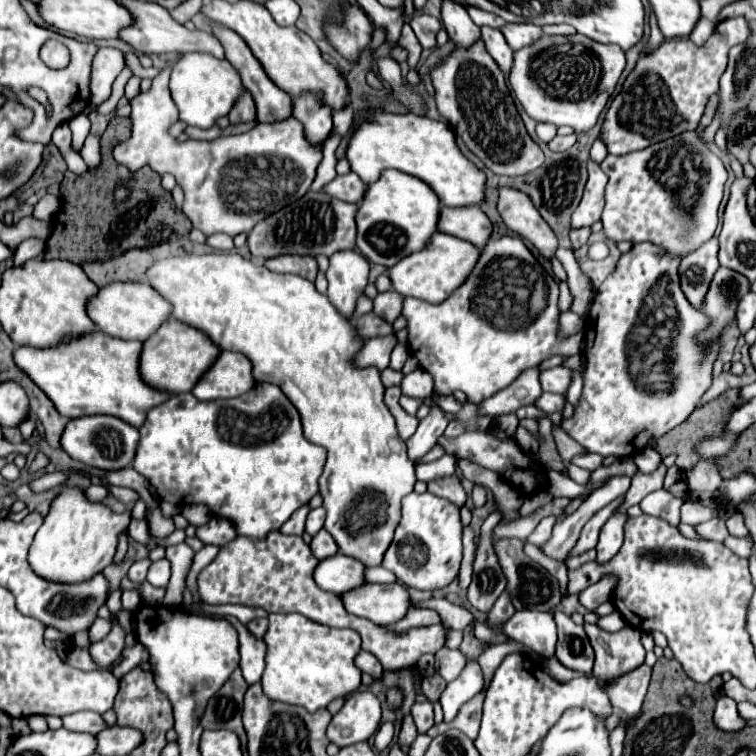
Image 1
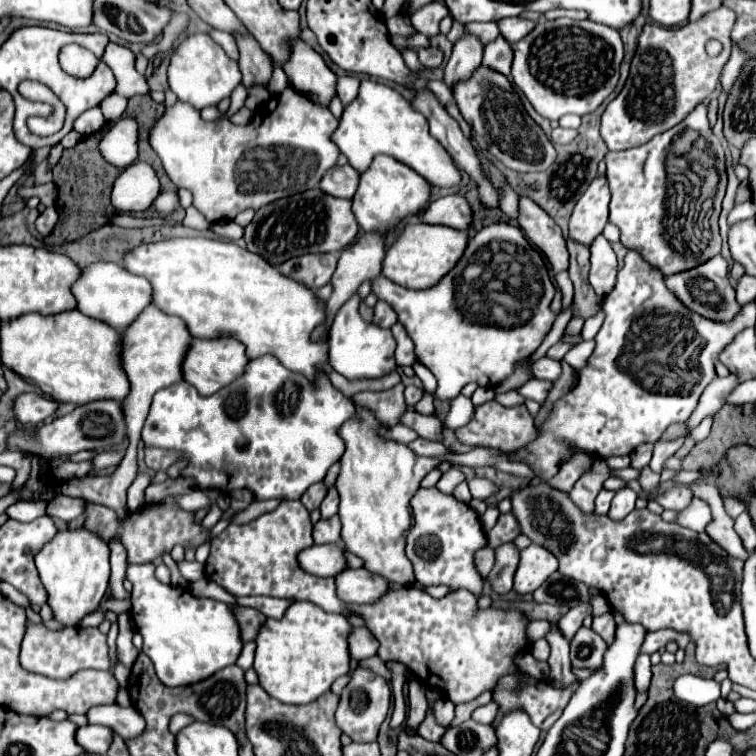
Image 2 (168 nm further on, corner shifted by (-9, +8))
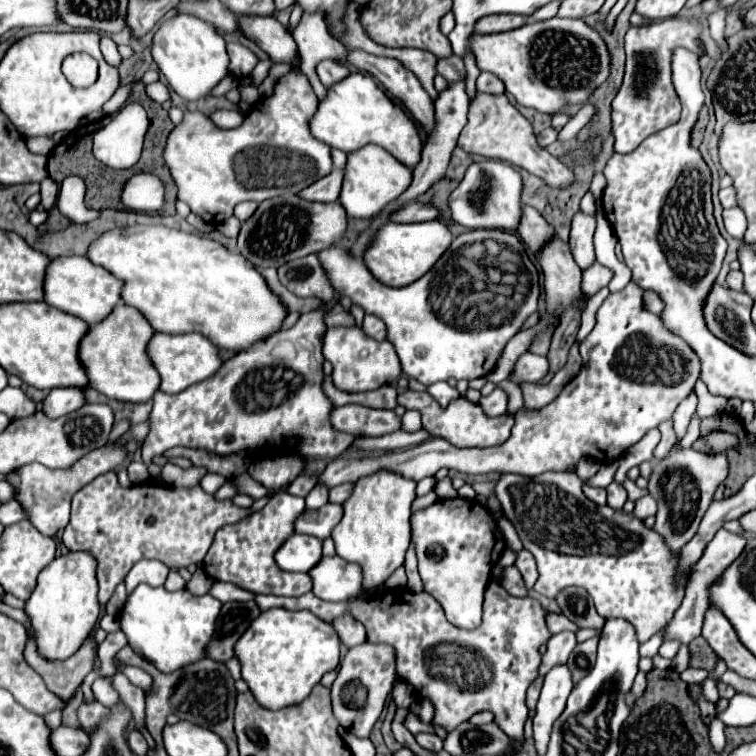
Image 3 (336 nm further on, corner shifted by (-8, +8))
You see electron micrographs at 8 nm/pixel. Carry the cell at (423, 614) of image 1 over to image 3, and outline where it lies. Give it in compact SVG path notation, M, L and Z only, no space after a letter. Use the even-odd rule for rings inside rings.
M490 583L486 593L484 593L484 613L482 613L482 623L476 629L460 629L452 625L444 611L442 605L428 593L412 593L410 589L394 589L386 591L378 597L372 599L354 599L346 603L330 603L322 601L312 593L300 595L300 597L276 597L276 595L256 595L254 597L256 605L260 611L268 611L274 607L284 607L290 611L296 609L310 609L314 615L320 619L334 623L340 615L348 613L354 619L358 619L366 631L368 631L368 641L370 643L386 643L394 649L396 657L396 673L400 679L408 681L422 697L428 697L434 703L436 715L434 723L446 727L452 731L456 723L468 721L474 713L478 711L492 711L494 713L494 723L510 737L510 751L520 753L524 747L524 723L528 719L528 707L526 707L526 691L530 683L538 677L538 665L540 665L540 653L538 647L550 639L550 633L544 623L544 609L536 599L530 597L512 597L506 593L498 583Z

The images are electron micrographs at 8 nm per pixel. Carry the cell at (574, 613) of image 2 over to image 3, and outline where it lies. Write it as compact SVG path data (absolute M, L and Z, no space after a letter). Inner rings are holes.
M562 631L550 637L548 641L548 651L542 657L542 677L550 671L550 667L554 667L554 663L566 663L570 651L576 647L576 633L574 631Z

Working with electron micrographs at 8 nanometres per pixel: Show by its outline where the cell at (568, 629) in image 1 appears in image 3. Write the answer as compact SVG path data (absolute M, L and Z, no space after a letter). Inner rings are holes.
M592 637L584 643L578 643L574 647L574 651L568 657L568 667L574 675L574 683L578 683L578 679L586 677L590 667L594 667L594 651L598 647L598 637Z

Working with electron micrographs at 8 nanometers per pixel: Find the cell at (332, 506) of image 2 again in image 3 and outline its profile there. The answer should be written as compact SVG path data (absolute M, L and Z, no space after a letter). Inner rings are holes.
M344 483L344 485L338 485L338 487L330 489L328 501L330 501L330 503L344 503L344 501L350 497L350 491L352 491L352 483Z

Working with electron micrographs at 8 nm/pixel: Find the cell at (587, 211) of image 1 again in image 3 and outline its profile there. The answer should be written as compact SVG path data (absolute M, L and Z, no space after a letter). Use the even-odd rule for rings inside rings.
M578 211L572 217L570 251L580 269L590 267L594 261L594 231L596 231L596 213L588 215L584 211Z

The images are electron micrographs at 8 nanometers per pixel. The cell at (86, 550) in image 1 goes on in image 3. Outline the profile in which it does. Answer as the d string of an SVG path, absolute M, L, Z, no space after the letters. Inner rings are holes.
M68 551L50 561L38 575L38 585L26 601L24 611L30 615L32 631L46 659L68 659L82 641L92 633L100 607L98 607L98 561L88 551Z

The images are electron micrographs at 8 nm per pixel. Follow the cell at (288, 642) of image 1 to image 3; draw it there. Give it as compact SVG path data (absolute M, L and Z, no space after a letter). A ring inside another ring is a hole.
M274 609L264 611L238 641L236 653L242 663L242 679L266 709L282 709L302 703L320 683L324 673L340 663L340 639L332 623L318 619L312 611Z

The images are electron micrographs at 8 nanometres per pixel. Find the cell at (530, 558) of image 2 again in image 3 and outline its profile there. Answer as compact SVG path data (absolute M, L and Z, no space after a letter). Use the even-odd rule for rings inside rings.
M522 549L522 551L518 553L518 559L516 559L514 565L516 565L518 571L522 573L526 587L532 589L532 585L534 585L536 579L538 579L538 569L536 569L536 559L534 559L534 555L532 555L530 551Z

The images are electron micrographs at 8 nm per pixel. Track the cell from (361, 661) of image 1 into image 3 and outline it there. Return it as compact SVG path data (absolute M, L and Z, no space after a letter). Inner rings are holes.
M346 615L346 619L338 619L338 623L334 623L334 627L336 627L338 635L340 635L340 641L348 649L366 643L366 629L362 627L362 623L350 619L350 615Z

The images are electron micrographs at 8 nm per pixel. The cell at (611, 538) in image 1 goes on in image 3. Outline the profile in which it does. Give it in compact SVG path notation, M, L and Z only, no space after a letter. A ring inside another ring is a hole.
M610 483L608 487L606 487L606 491L608 491L608 505L612 507L612 509L622 509L622 505L626 503L626 489L624 487L620 487L618 483Z

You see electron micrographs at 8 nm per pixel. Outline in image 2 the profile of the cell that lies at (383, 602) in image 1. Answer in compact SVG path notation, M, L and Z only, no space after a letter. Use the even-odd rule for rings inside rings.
M349 569L335 575L335 587L339 599L345 603L375 603L383 593L387 593L387 579L369 573L367 569Z

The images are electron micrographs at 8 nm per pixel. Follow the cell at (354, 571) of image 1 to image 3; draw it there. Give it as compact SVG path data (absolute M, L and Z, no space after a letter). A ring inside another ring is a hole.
M292 535L276 555L278 567L286 571L308 573L310 567L316 567L322 559L322 541L310 535Z

